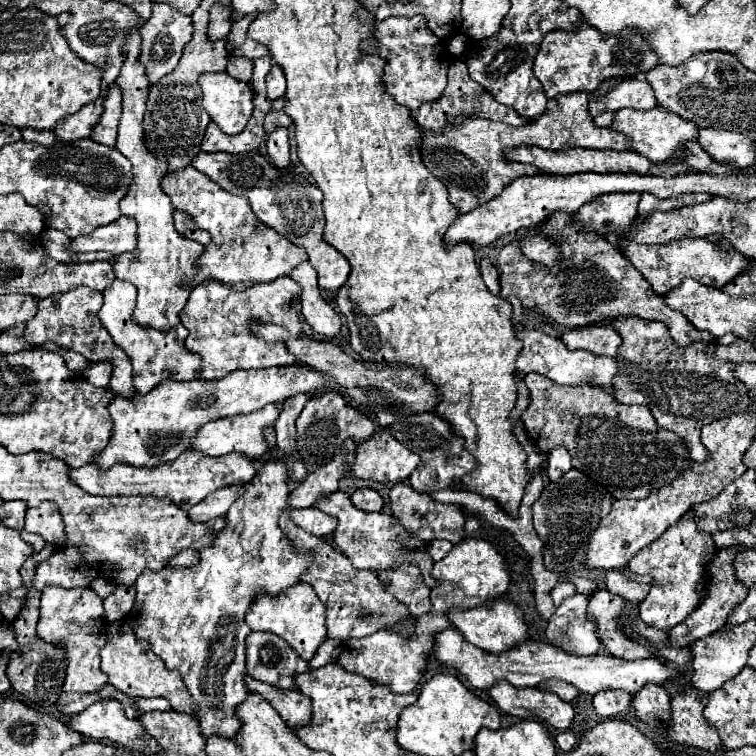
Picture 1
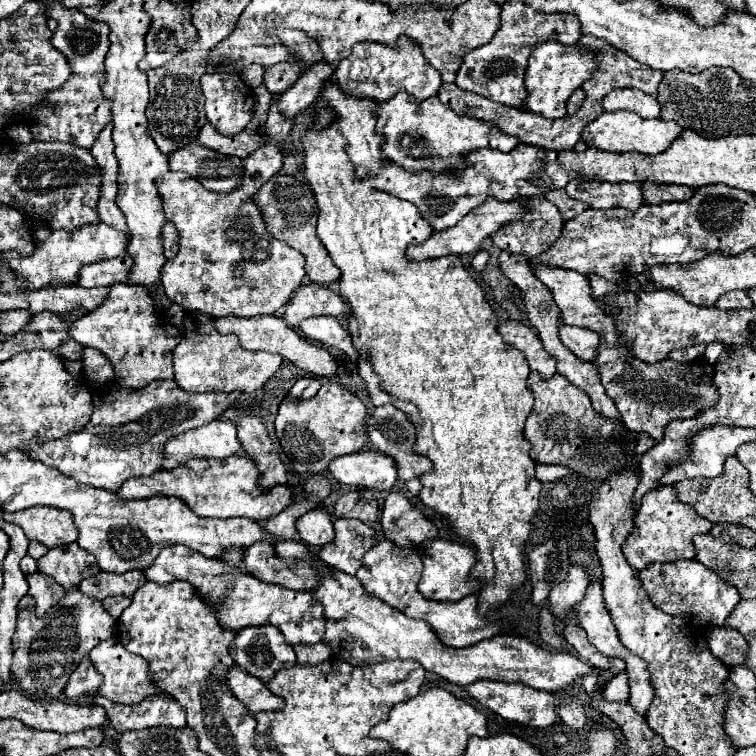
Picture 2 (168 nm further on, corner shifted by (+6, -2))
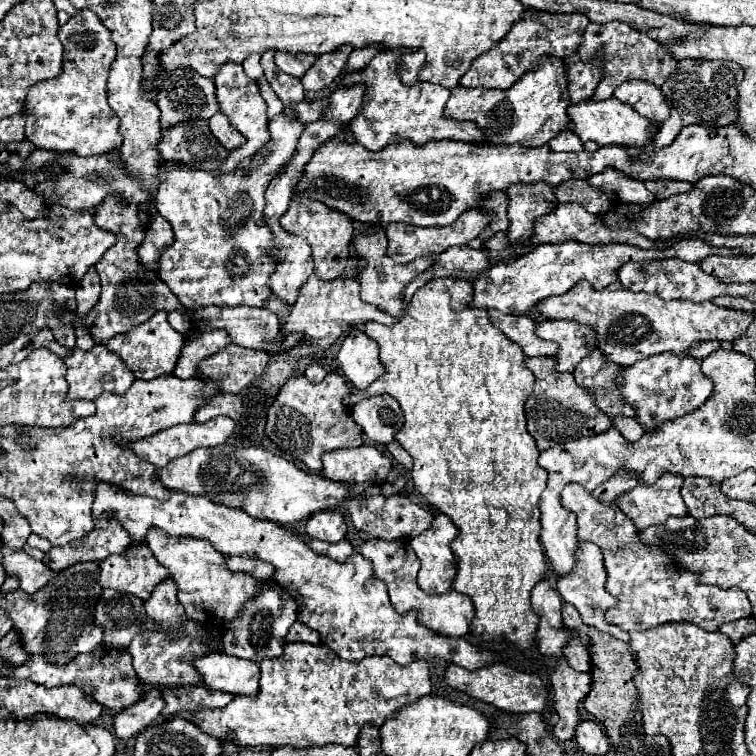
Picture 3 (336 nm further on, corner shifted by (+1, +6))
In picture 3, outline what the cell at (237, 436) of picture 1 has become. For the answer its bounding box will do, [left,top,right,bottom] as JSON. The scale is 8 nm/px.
[127,417,235,467]

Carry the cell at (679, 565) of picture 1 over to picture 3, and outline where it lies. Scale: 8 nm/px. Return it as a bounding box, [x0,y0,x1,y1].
[617,473,687,531]

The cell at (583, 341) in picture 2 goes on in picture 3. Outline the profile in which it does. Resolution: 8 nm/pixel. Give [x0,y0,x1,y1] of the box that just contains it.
[535,321,595,373]

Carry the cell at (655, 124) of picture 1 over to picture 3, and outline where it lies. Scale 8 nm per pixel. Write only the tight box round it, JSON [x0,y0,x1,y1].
[567,97,653,147]

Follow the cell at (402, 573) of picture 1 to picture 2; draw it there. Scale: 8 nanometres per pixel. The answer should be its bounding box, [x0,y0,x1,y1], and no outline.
[356,539,502,647]

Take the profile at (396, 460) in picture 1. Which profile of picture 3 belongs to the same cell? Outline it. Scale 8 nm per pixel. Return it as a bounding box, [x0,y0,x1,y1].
[321,445,391,483]

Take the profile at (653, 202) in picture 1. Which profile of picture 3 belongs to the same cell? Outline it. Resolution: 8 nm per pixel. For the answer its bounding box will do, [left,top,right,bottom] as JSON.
[645,179,693,199]

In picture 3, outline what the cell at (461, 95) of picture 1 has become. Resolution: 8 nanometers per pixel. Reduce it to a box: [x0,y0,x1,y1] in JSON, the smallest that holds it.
[579,21,677,101]

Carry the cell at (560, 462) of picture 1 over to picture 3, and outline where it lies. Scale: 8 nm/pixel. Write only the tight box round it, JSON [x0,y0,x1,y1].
[561,483,751,631]

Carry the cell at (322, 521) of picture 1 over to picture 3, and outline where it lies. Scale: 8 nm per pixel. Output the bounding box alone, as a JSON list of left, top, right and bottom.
[305,511,347,543]

